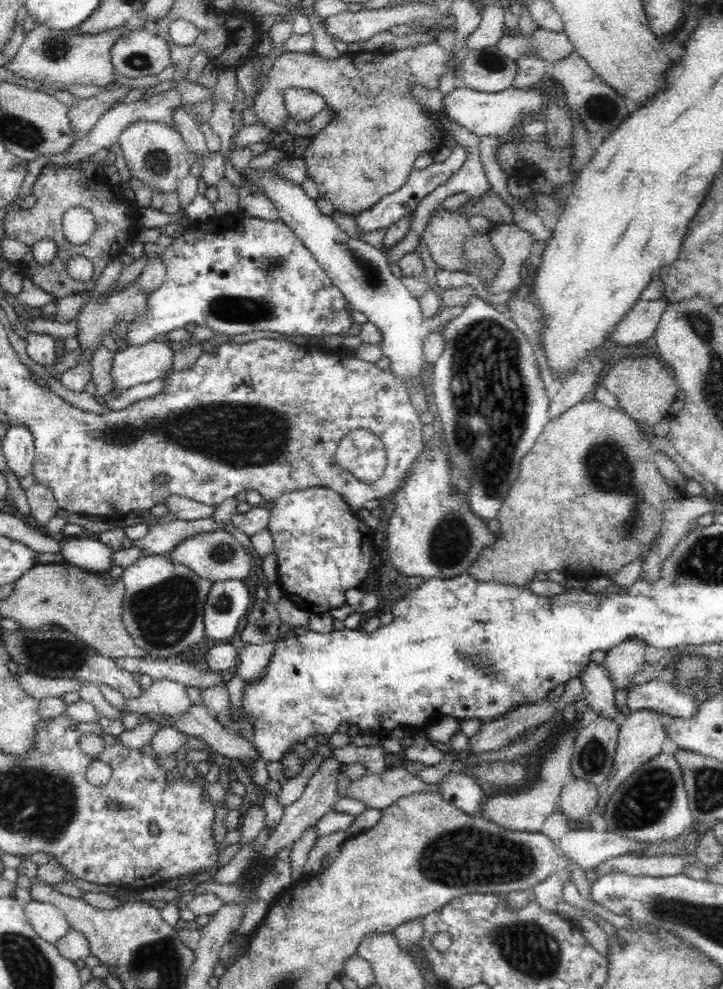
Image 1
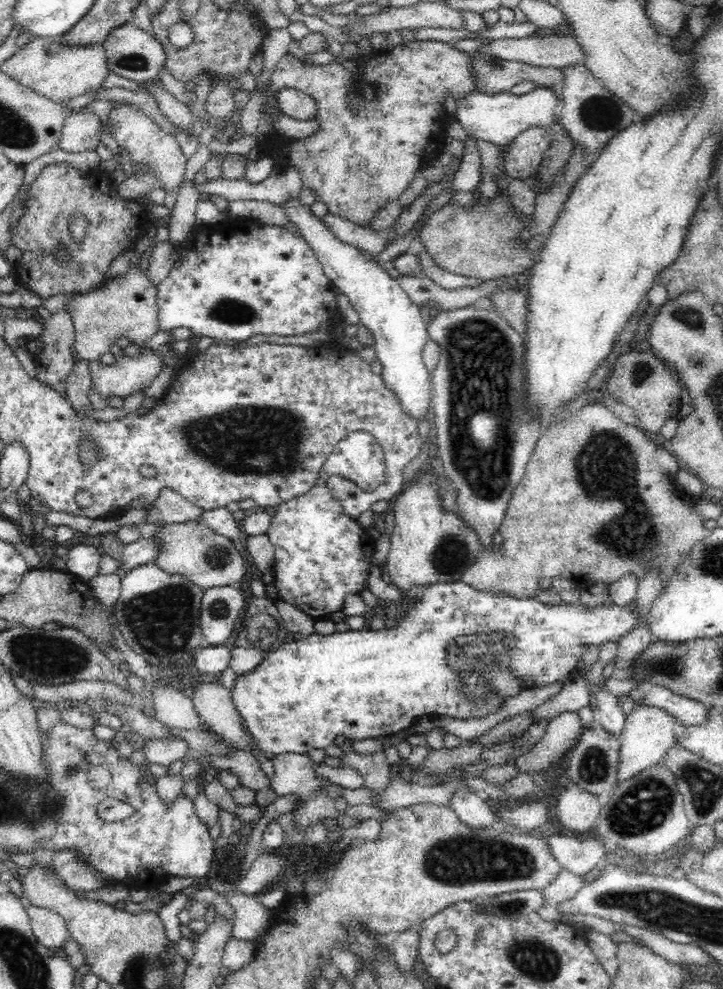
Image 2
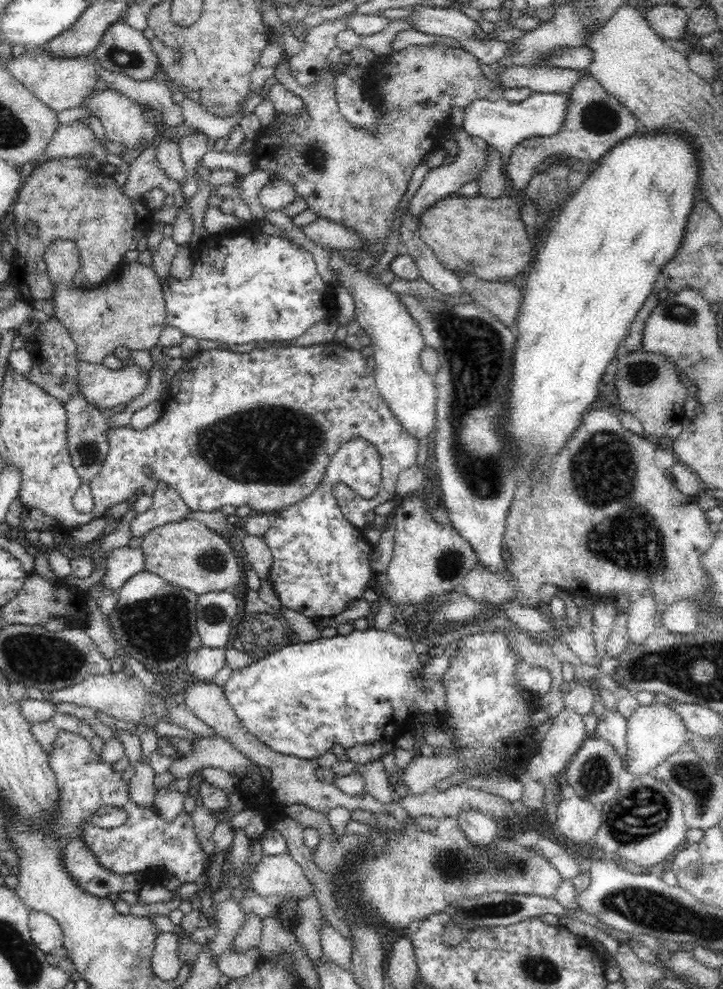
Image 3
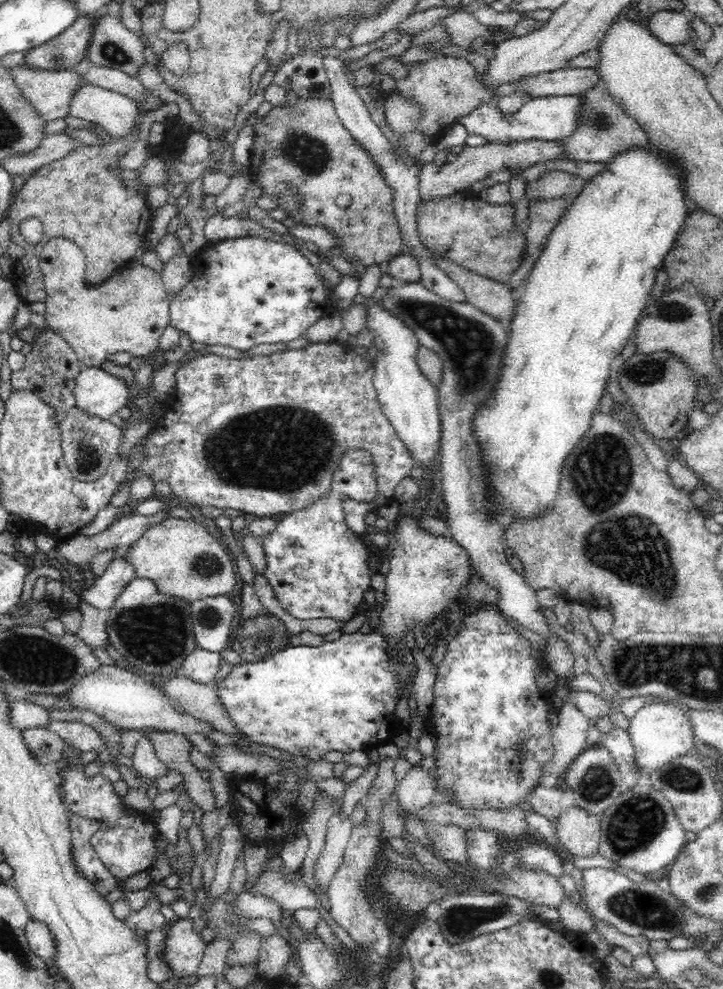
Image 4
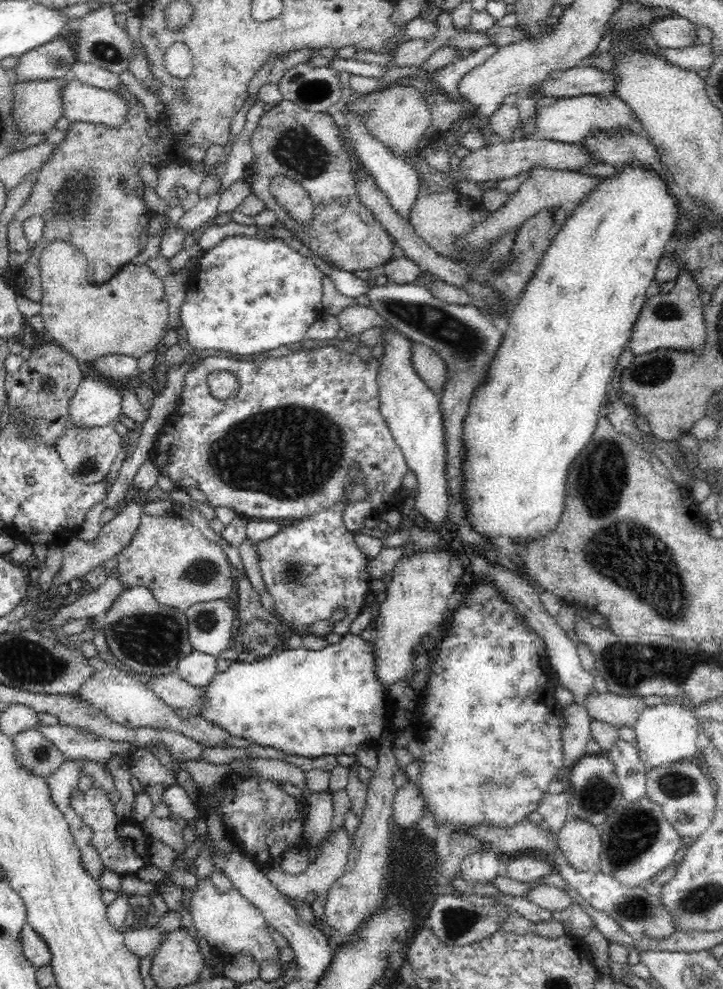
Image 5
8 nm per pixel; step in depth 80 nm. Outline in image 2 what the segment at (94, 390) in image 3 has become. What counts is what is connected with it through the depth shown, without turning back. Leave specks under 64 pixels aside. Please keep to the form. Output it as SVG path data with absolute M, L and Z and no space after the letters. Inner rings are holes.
M146 349L146 354L142 354L139 358L130 358L126 355L124 358L116 359L115 363L110 366L103 365L101 361L88 361L90 388L96 390L106 401L114 396L125 399L147 389L162 367L162 356L158 356L154 351L148 349Z

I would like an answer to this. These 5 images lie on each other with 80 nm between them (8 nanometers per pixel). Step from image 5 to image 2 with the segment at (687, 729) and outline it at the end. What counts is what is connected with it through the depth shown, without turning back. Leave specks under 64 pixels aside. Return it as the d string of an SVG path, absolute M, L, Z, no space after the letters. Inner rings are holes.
M644 704L636 706L625 718L624 730L621 734L618 777L624 779L624 781L631 780L634 779L634 776L642 774L644 770L659 766L662 758L678 745L677 738L681 729L682 726L677 718L663 708Z

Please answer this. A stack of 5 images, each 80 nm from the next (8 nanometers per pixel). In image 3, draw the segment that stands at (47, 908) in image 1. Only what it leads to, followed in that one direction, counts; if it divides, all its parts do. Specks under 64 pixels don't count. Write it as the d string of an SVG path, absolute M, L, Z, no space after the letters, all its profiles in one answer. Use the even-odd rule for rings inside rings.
M29 910L28 928L30 938L44 955L51 954L57 946L62 944L62 929L58 927L58 921L34 910Z

